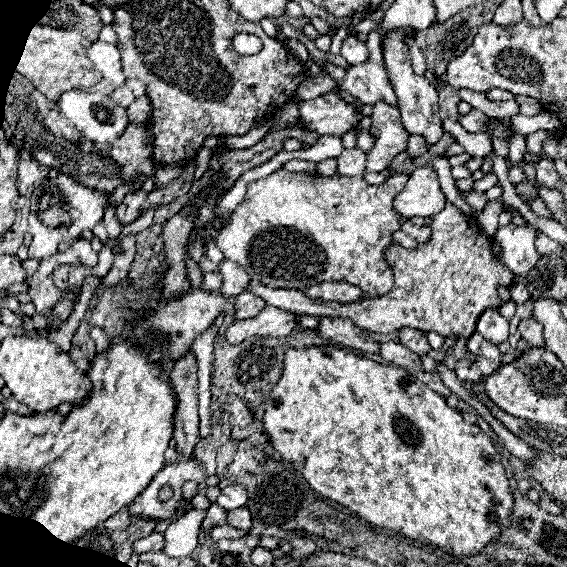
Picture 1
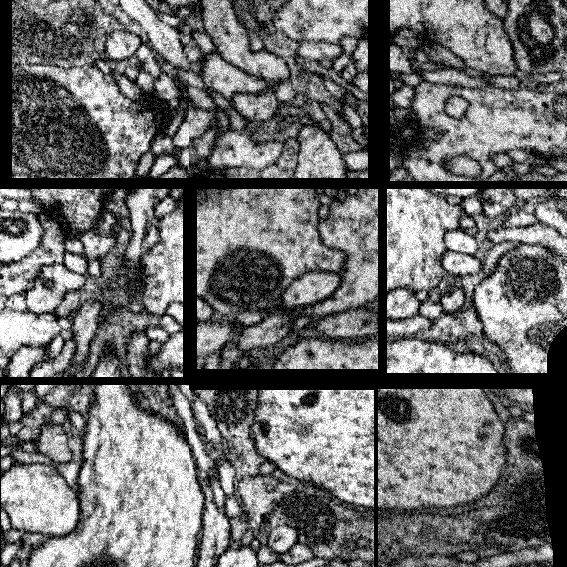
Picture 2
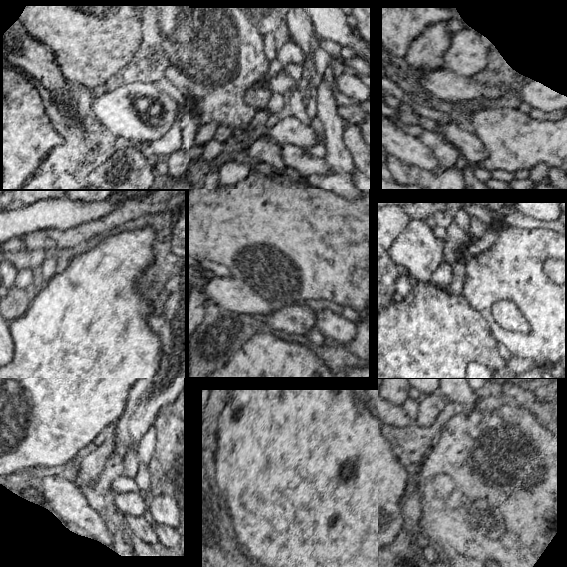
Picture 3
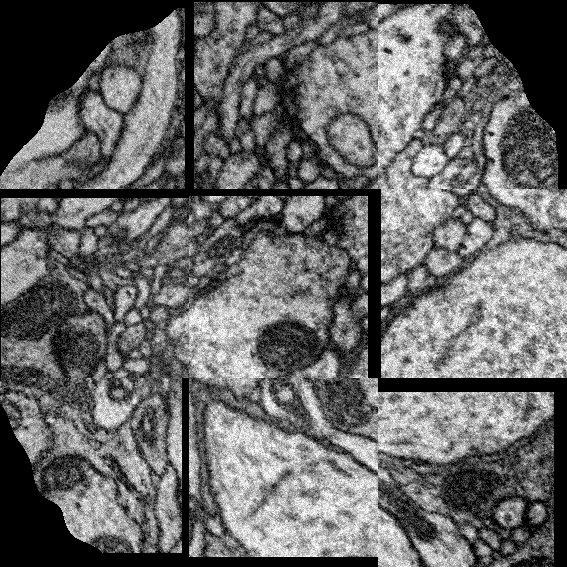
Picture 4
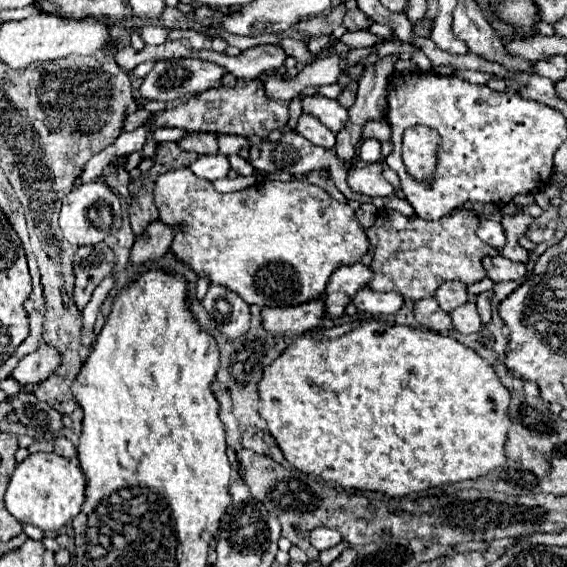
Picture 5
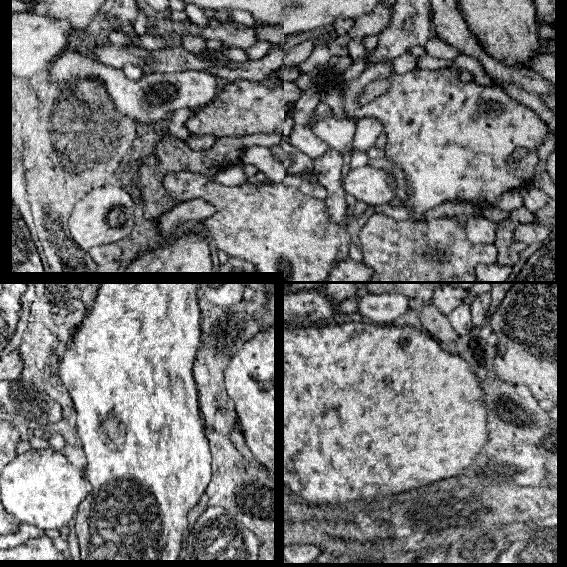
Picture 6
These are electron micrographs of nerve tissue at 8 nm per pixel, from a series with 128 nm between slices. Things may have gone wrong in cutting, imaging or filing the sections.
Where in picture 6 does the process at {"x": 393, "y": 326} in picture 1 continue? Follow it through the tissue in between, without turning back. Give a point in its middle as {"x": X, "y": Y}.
{"x": 413, "y": 258}

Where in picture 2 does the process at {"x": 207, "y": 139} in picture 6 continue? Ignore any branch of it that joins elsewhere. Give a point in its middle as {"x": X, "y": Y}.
{"x": 142, "y": 202}

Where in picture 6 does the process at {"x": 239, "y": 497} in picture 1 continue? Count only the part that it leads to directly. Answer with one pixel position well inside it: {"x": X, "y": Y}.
{"x": 306, "y": 555}

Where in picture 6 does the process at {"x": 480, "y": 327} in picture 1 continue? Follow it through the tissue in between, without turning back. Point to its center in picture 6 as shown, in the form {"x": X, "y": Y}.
{"x": 480, "y": 231}

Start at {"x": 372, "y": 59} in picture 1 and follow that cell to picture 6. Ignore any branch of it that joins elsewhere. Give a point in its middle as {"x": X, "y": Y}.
{"x": 339, "y": 132}

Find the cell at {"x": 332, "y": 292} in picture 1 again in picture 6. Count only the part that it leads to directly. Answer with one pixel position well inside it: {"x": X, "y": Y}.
{"x": 387, "y": 308}

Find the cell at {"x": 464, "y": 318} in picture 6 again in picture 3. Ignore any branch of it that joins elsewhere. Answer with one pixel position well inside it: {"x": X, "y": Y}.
{"x": 391, "y": 415}

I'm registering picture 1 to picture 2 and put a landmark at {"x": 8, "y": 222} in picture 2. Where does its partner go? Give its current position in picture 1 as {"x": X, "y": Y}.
{"x": 112, "y": 108}

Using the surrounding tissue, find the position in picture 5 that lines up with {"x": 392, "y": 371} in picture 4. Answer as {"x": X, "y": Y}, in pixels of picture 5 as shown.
{"x": 317, "y": 363}

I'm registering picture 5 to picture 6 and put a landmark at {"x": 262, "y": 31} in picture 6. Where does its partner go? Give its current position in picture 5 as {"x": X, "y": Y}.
{"x": 252, "y": 26}

